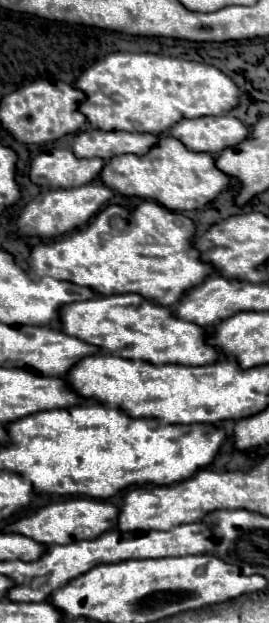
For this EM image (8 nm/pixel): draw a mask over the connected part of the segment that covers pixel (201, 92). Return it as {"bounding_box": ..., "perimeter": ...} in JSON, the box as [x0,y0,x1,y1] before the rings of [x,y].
{"bounding_box":[76,53,240,133],"perimeter":[[[112,53],[92,65],[76,81],[76,87],[88,95],[80,111],[88,121],[104,131],[140,131],[140,133],[168,133],[180,119],[224,115],[238,105],[240,89],[220,69],[164,57],[154,53]]]}

